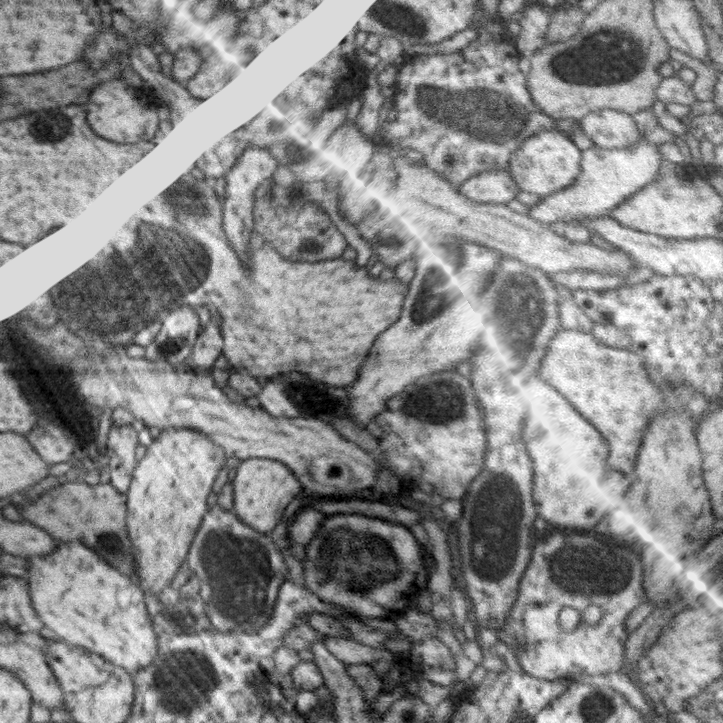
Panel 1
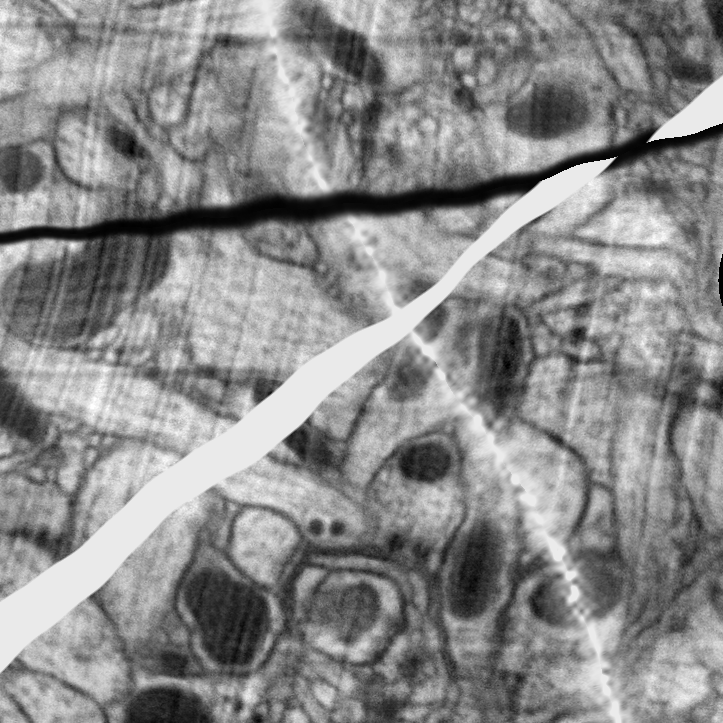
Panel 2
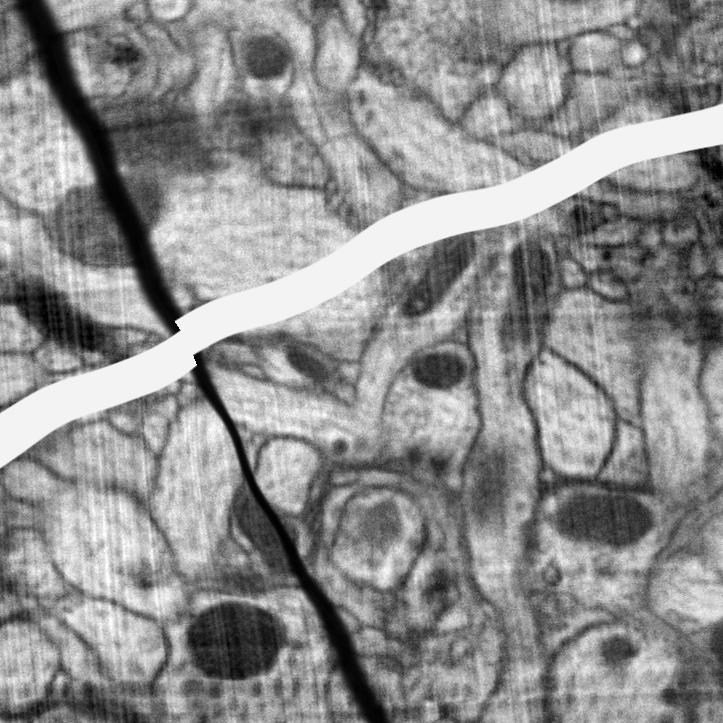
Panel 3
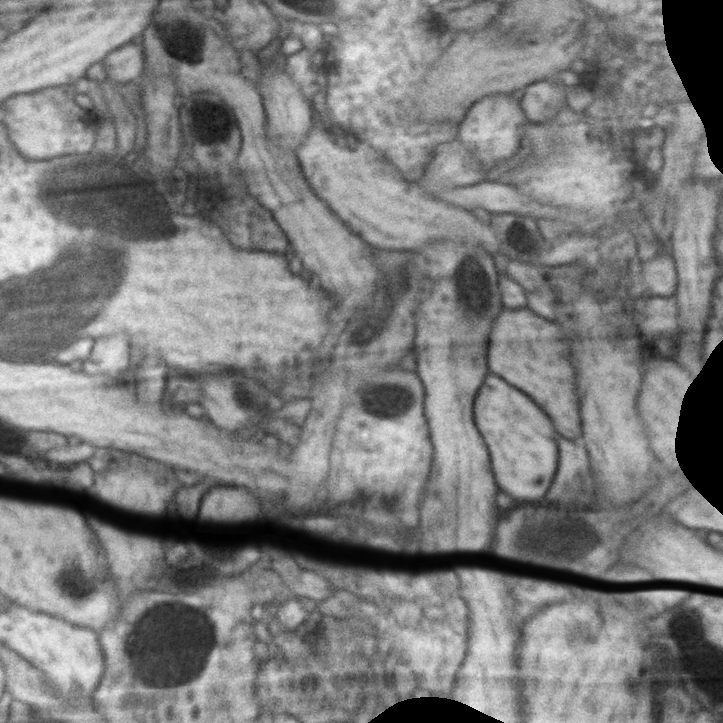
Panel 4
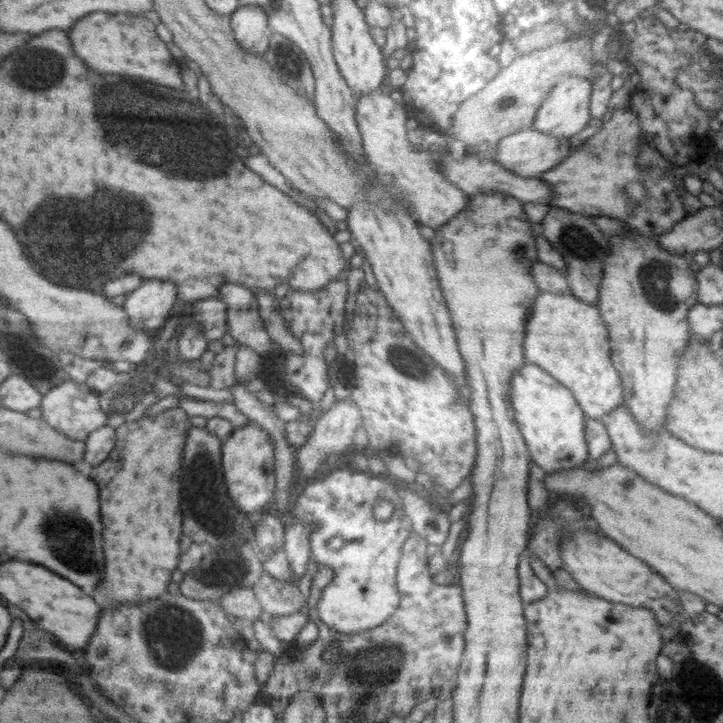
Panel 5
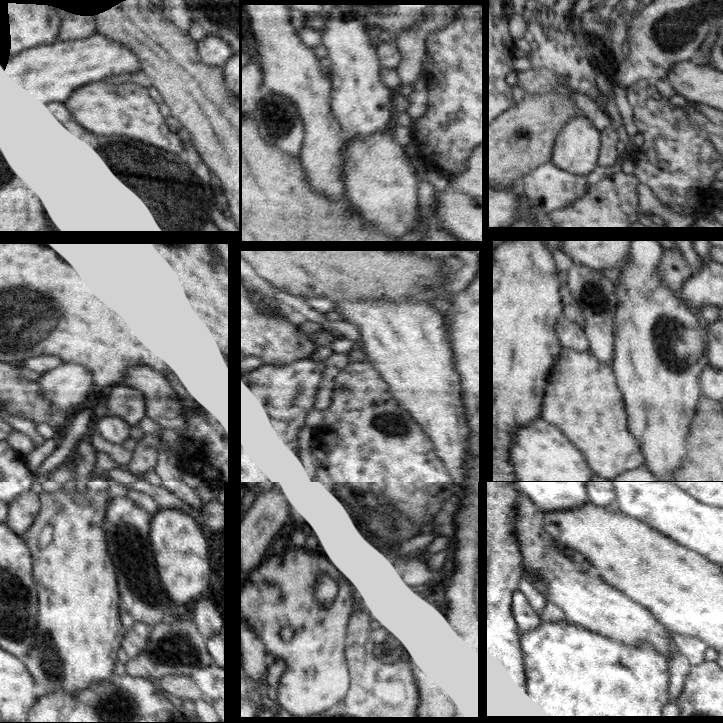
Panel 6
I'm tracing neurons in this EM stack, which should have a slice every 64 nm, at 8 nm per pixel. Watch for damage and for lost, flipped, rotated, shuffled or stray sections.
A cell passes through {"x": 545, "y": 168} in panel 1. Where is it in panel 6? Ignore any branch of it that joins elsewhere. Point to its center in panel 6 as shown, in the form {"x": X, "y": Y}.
{"x": 577, "y": 149}

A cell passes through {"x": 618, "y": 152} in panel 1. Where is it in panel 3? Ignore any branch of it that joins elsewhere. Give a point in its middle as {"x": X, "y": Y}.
{"x": 593, "y": 95}

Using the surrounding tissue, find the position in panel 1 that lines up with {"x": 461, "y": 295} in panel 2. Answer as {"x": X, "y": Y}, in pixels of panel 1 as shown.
{"x": 483, "y": 244}

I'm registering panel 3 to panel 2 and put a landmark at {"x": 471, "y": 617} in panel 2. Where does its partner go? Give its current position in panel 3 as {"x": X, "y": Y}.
{"x": 493, "y": 535}

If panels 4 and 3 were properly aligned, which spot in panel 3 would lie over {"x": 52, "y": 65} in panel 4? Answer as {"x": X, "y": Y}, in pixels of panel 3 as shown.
{"x": 85, "y": 9}

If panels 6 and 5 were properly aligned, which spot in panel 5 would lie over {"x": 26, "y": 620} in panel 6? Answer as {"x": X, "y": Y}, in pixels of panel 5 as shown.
{"x": 87, "y": 550}

